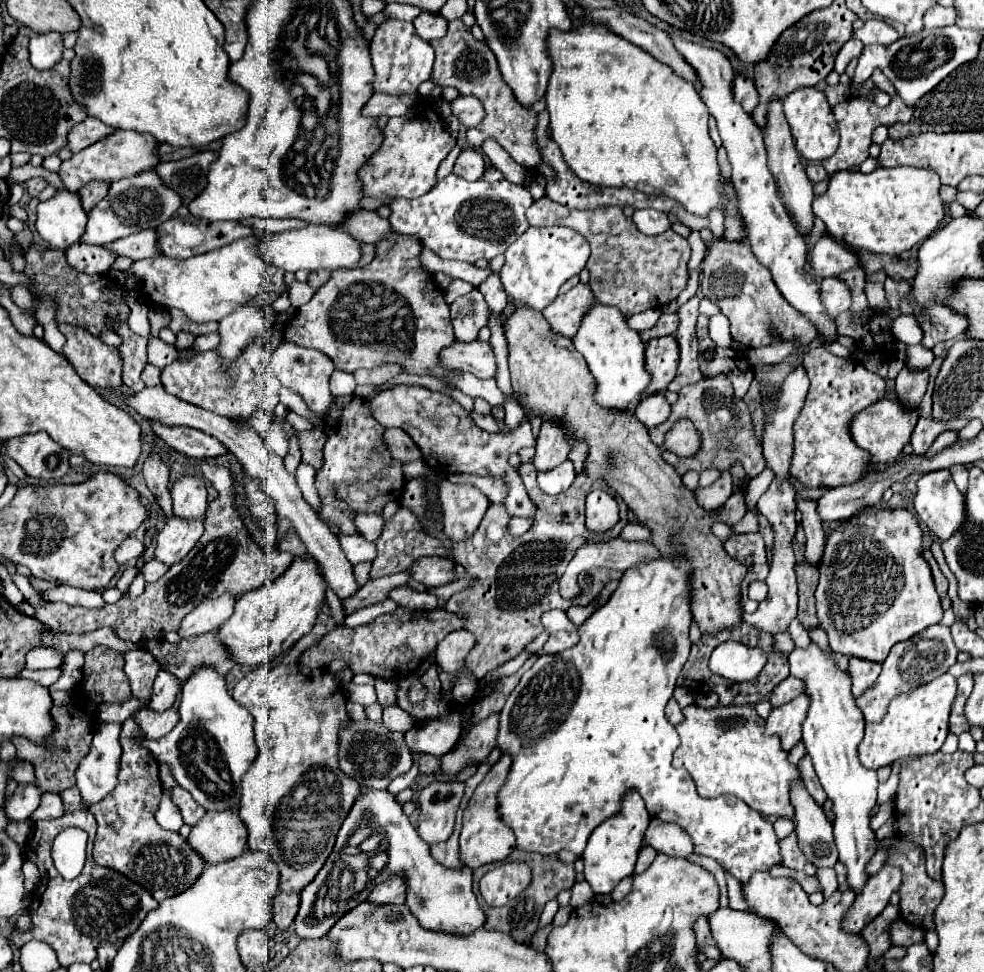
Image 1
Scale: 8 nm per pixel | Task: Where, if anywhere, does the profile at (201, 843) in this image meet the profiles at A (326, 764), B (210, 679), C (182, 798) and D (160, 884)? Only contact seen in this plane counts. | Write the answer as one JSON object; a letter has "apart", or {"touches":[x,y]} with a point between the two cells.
{"A":{"touches":[244,826]},"B":{"touches":[221,810]},"C":{"touches":[199,820]},"D":{"touches":[195,852]}}

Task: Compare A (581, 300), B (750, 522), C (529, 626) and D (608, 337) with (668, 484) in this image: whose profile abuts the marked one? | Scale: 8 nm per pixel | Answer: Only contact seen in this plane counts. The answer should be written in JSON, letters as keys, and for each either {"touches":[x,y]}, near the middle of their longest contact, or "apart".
{"A":{"touches":[552,331]},"B":{"touches":[741,518]},"C":{"touches":[605,481]},"D":{"touches":[595,381]}}

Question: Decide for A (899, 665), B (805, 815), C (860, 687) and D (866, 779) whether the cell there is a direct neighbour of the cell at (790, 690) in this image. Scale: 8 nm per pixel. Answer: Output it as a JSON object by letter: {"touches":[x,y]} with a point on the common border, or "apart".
{"A":"apart","B":"apart","C":"apart","D":{"touches":[800,680]}}

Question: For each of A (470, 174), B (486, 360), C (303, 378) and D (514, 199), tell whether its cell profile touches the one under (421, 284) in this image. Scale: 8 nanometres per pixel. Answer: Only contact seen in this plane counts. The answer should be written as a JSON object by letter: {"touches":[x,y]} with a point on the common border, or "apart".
{"A":"apart","B":{"touches":[443,351]},"C":{"touches":[312,348]},"D":{"touches":[413,235]}}

